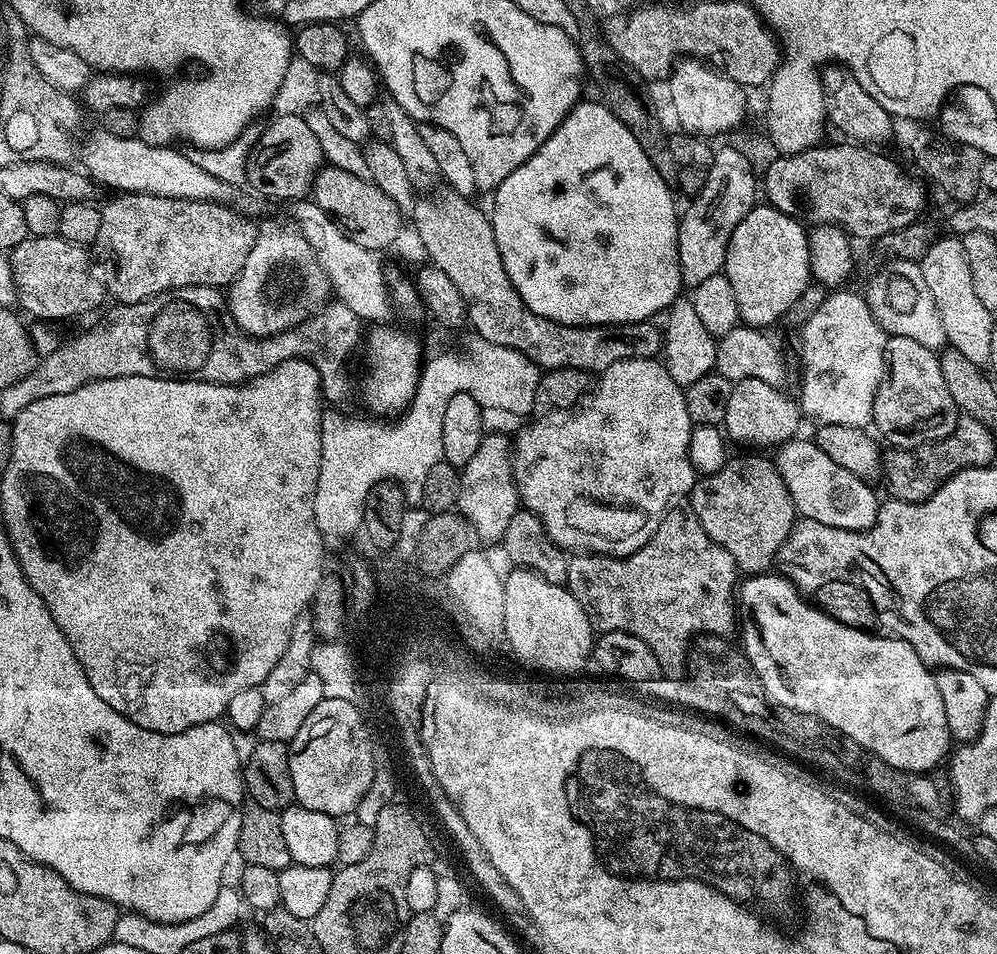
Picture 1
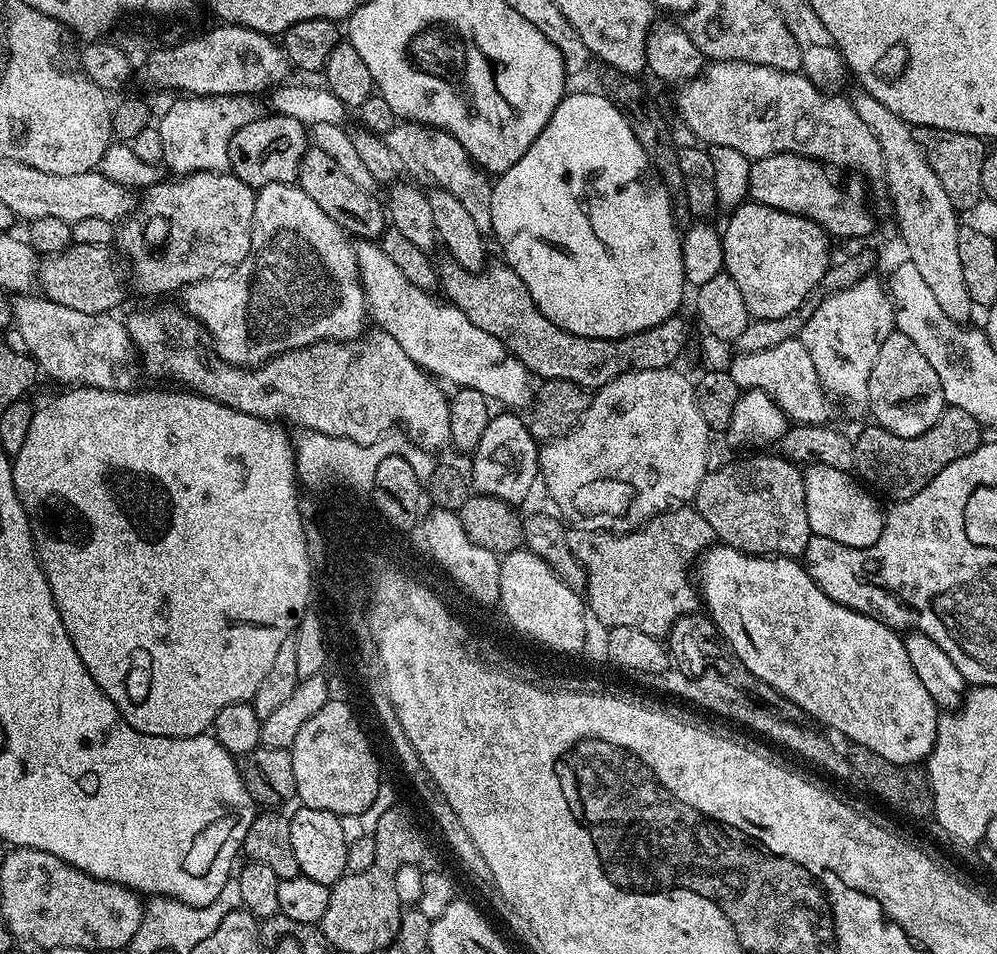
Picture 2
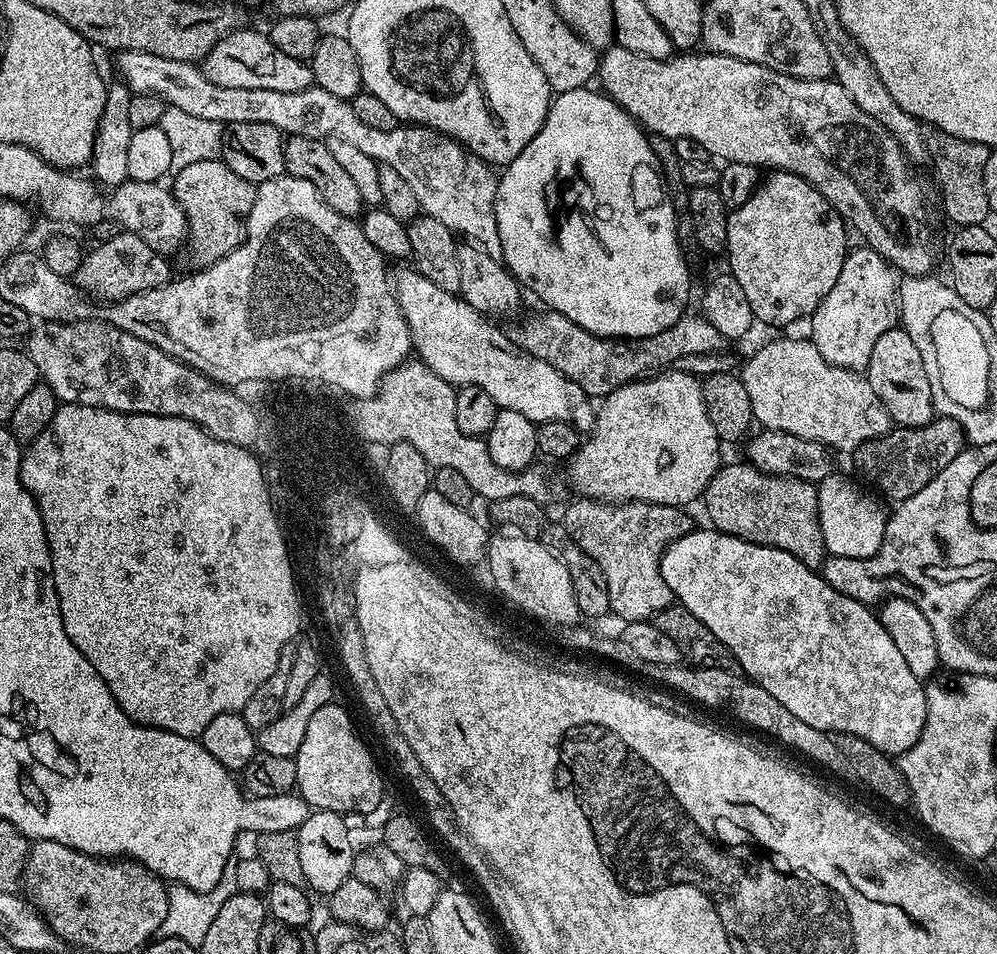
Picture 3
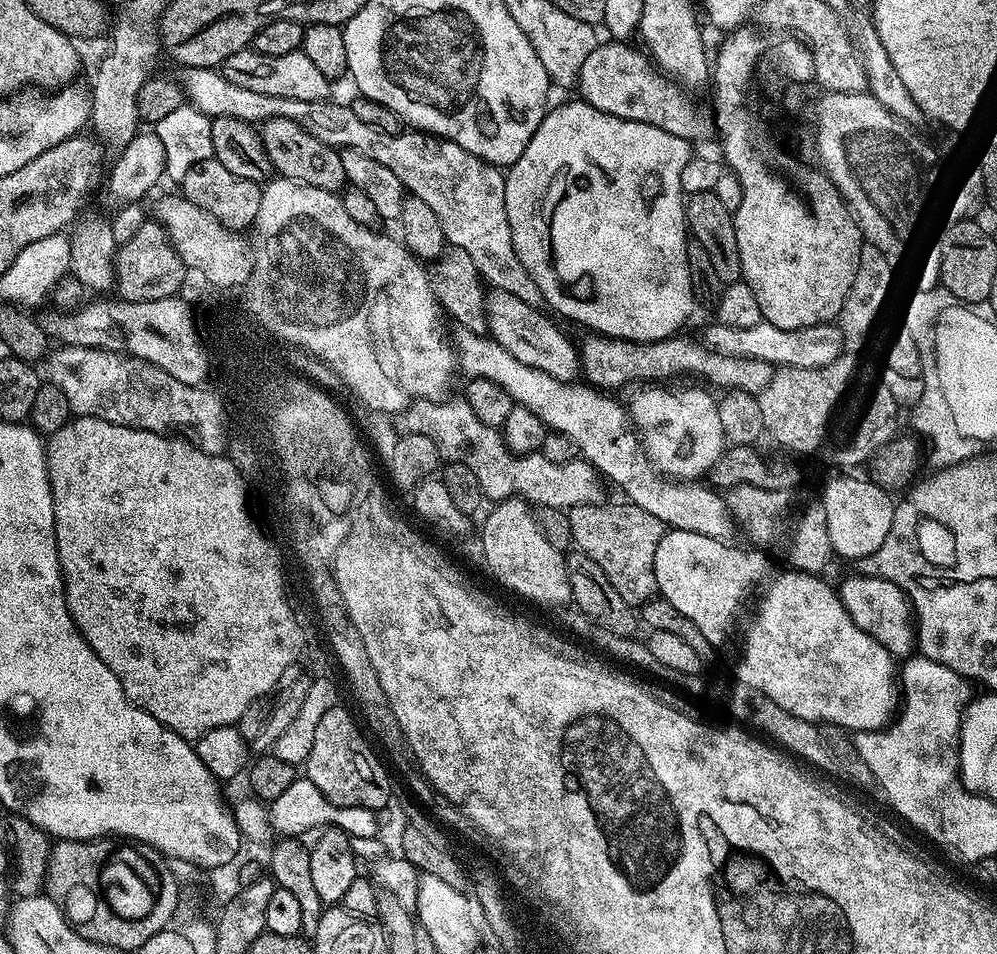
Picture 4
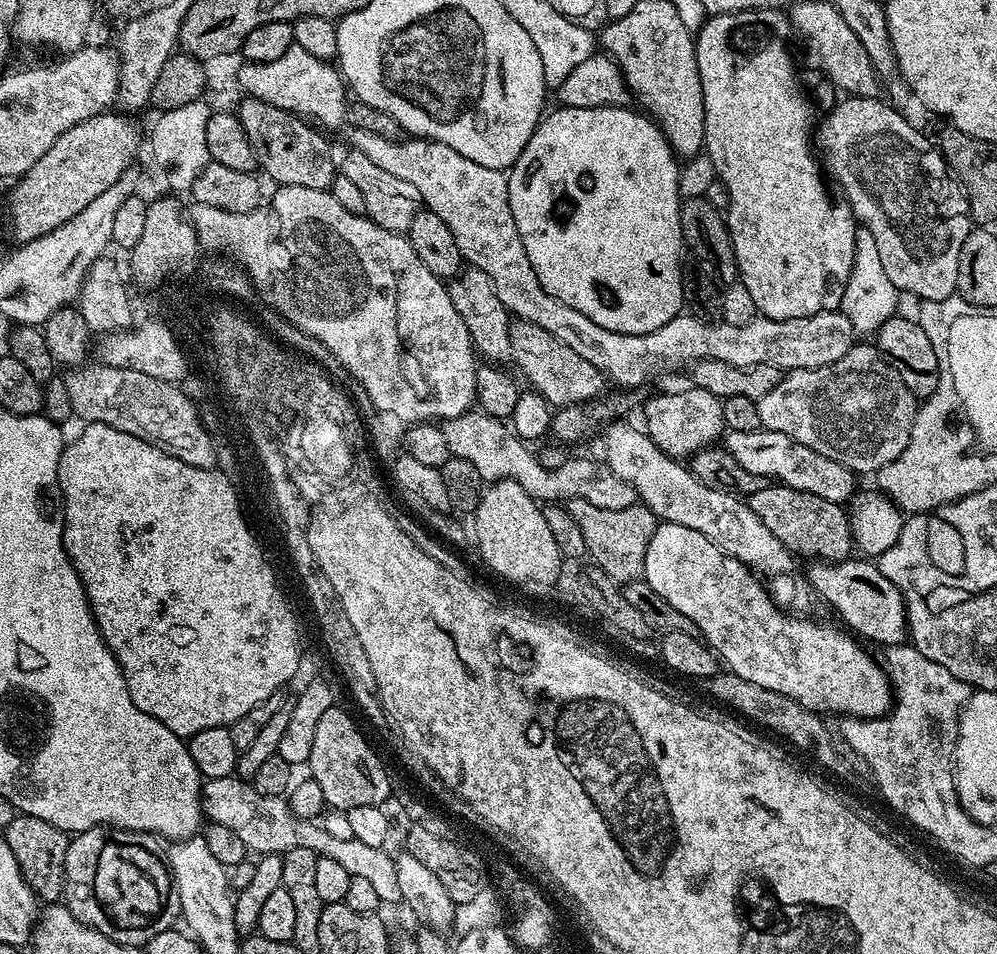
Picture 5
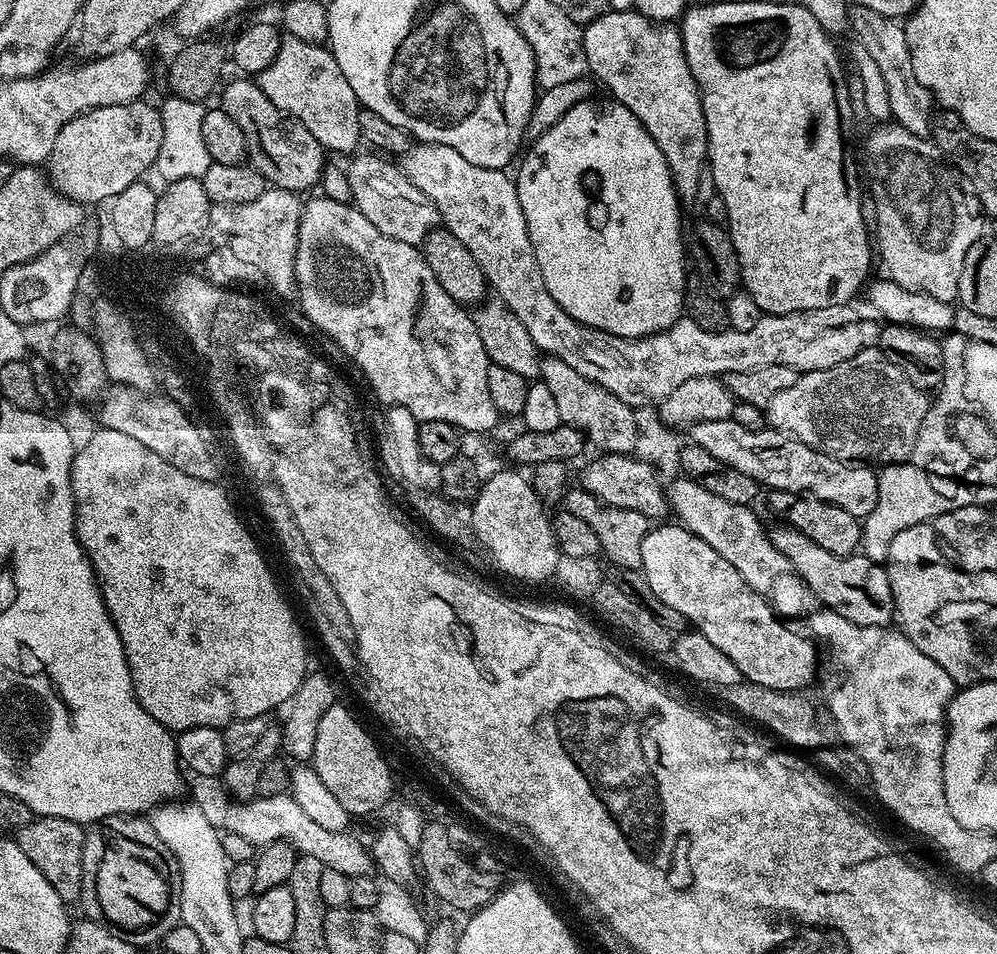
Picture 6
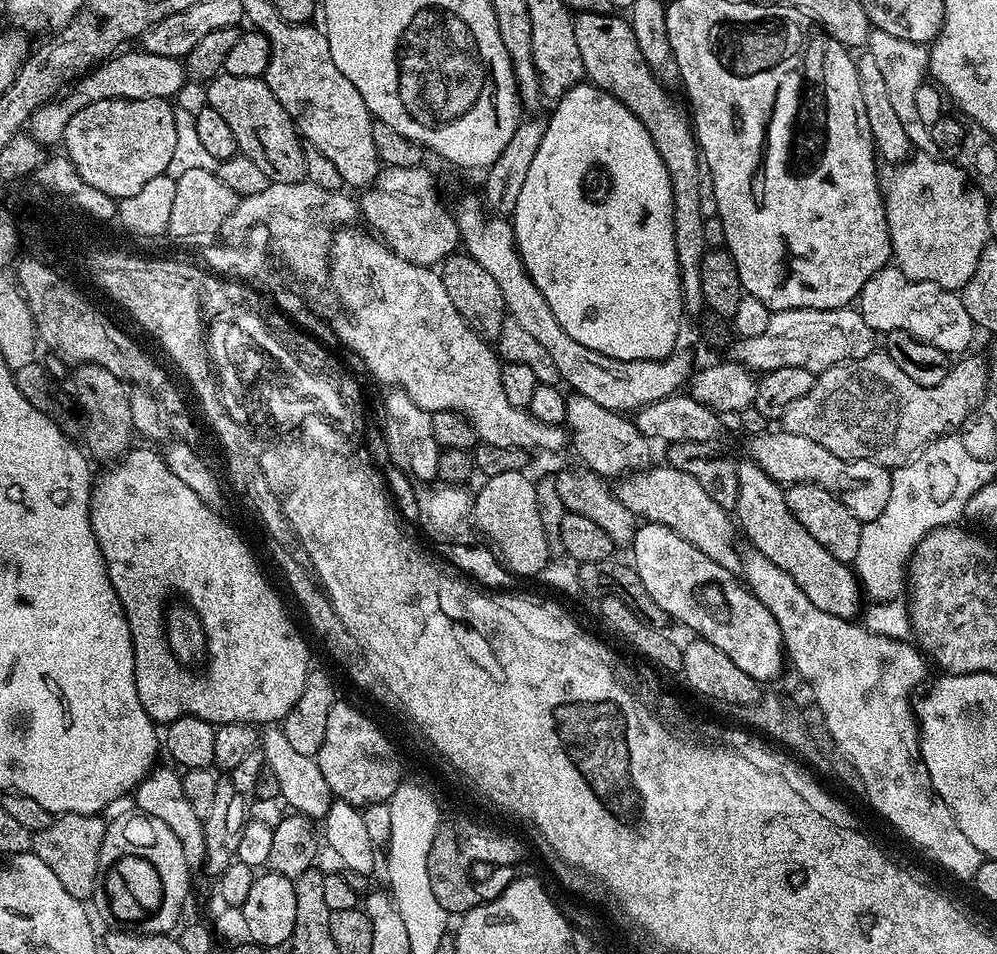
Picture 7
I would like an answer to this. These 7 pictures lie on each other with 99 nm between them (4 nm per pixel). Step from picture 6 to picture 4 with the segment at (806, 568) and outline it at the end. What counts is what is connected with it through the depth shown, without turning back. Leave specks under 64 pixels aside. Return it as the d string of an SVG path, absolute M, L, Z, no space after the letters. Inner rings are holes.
M857 574L838 588L840 600L857 626L866 630L894 658L908 658L917 651L918 628L914 623L914 609L904 592L886 578Z

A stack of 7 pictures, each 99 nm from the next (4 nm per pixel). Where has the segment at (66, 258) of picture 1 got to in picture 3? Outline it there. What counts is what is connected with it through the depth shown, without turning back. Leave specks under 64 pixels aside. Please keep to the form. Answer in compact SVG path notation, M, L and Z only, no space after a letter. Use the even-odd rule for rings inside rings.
M117 231L114 238L101 240L96 246L93 252L85 255L74 280L81 292L97 301L125 300L128 296L157 288L173 279L174 272L168 265L169 257L152 249L138 232Z

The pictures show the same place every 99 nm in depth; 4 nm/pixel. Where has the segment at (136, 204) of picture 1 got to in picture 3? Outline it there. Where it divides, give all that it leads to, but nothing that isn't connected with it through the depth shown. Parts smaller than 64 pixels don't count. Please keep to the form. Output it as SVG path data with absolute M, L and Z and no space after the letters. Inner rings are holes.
M221 159L191 163L175 173L170 189L181 204L188 220L187 239L192 242L192 256L197 265L207 266L229 256L244 241L246 221L254 206L256 185L234 174Z

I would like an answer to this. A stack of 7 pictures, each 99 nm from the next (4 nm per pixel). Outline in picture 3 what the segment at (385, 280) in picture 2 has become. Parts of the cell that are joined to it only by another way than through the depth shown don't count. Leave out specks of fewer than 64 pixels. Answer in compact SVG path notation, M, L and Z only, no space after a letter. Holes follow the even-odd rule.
M409 270L409 272L395 273L394 291L396 300L400 304L402 314L408 323L408 329L412 335L412 347L421 364L424 364L438 378L445 380L453 386L466 384L477 384L494 398L497 409L509 408L528 418L534 425L554 422L555 420L566 420L573 424L576 431L588 434L593 431L596 423L596 413L593 401L585 392L578 387L570 378L558 374L550 362L542 362L542 358L534 358L528 352L523 352L512 342L511 335L507 331L495 328L493 321L484 316L474 306L466 303L463 296L442 290L442 286L434 286L430 278L422 273Z

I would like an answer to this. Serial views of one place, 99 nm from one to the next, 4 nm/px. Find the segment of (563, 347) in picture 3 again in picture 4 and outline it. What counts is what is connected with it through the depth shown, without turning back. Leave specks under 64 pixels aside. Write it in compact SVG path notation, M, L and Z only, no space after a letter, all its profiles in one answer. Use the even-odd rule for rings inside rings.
M588 334L578 344L578 357L583 379L601 389L620 388L631 380L640 382L668 382L671 376L680 376L683 372L697 372L704 380L717 384L720 390L737 388L758 394L768 382L770 366L761 360L738 356L727 356L709 348L703 339L677 334L654 342L637 340L618 340L610 336Z

